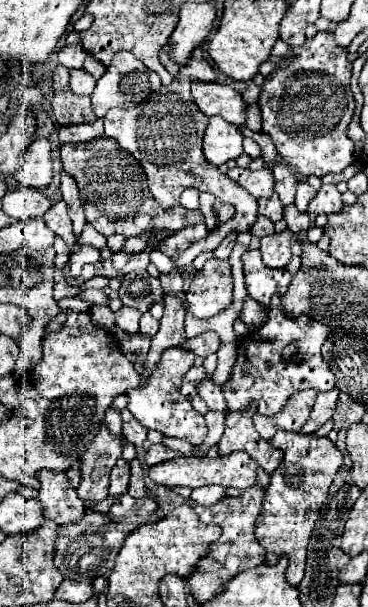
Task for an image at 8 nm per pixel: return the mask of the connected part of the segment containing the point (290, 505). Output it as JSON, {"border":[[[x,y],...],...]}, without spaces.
{"border":[[[279,431],[271,445],[281,449],[285,455],[285,463],[271,473],[271,483],[265,489],[263,509],[257,519],[255,537],[265,547],[265,563],[277,563],[279,555],[289,557],[287,579],[293,585],[299,585],[305,571],[305,555],[307,555],[307,541],[311,537],[313,525],[319,517],[319,509],[327,497],[329,485],[335,473],[343,465],[343,453],[329,437],[319,437],[315,433],[301,435],[301,433],[285,433]]]}

